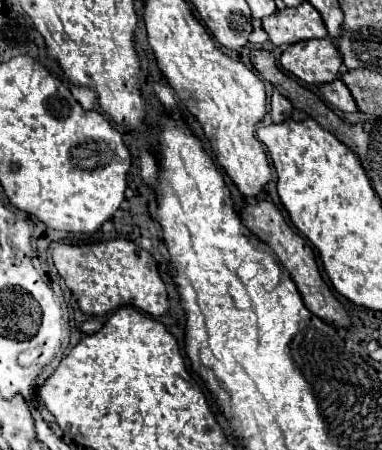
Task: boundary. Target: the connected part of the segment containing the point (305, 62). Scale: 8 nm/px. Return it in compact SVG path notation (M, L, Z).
M325 39L293 43L281 55L281 65L305 83L329 83L341 73L341 55L337 45Z

